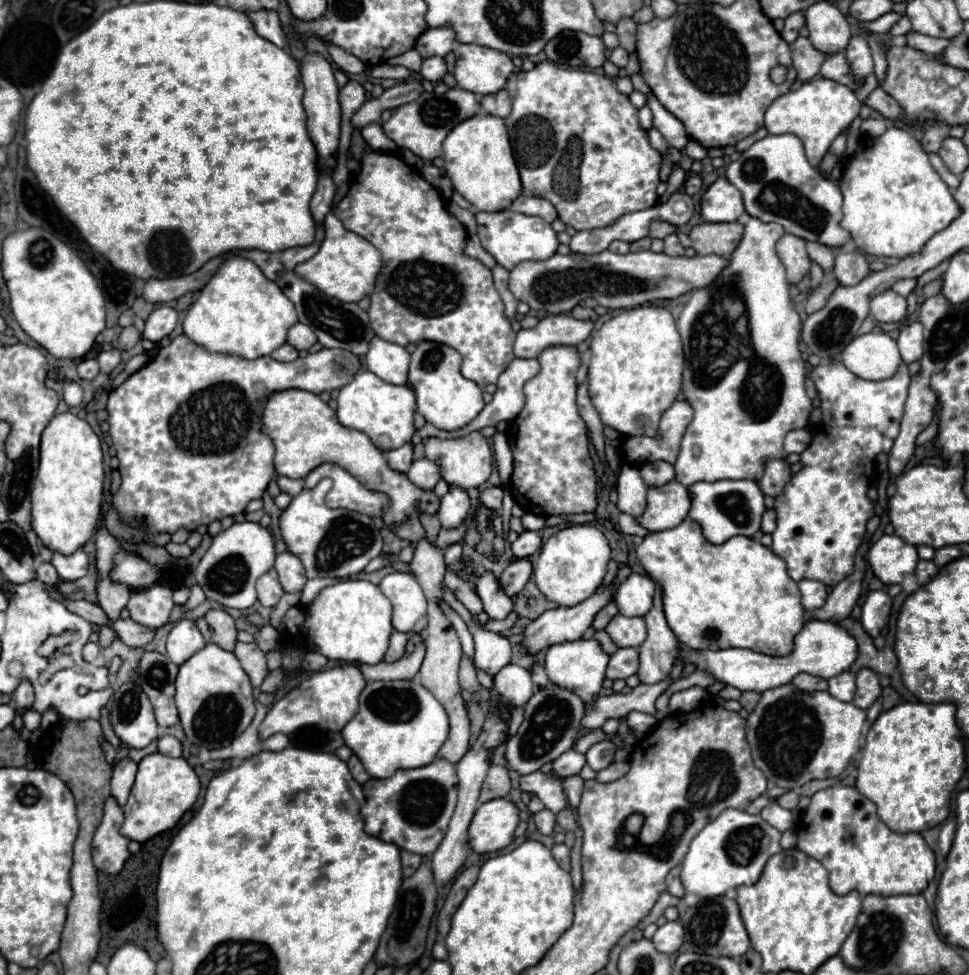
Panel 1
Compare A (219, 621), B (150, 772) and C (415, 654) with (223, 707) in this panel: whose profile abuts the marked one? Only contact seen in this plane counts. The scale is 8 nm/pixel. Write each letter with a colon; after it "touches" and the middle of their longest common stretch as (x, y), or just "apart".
A: touches (220, 647)
B: apart
C: apart

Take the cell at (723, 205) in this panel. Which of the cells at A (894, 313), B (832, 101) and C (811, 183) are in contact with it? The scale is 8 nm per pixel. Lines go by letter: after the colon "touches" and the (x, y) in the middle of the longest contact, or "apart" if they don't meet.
A: apart
B: apart
C: touches (738, 191)

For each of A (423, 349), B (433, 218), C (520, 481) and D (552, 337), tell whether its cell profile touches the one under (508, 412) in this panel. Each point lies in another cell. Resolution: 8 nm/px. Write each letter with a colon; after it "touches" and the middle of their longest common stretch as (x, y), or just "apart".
A: touches (457, 429)
B: touches (504, 370)
C: touches (524, 386)
D: touches (525, 358)

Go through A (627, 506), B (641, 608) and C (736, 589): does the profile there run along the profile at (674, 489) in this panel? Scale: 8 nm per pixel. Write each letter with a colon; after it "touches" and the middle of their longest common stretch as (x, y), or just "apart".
A: touches (645, 505)
B: apart
C: touches (669, 527)

